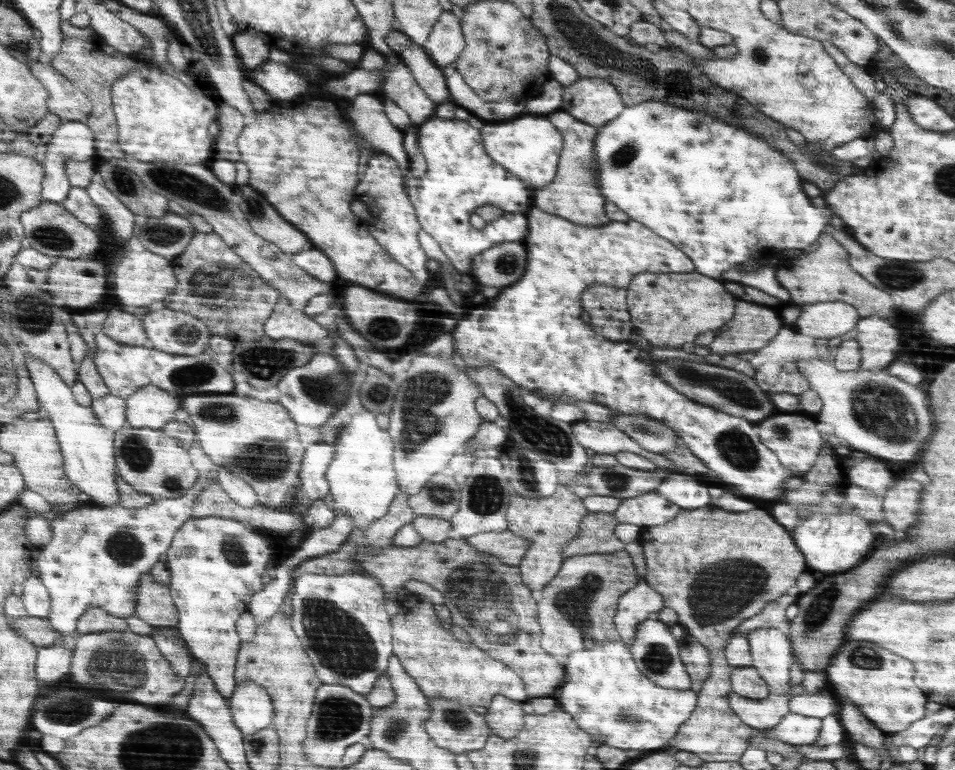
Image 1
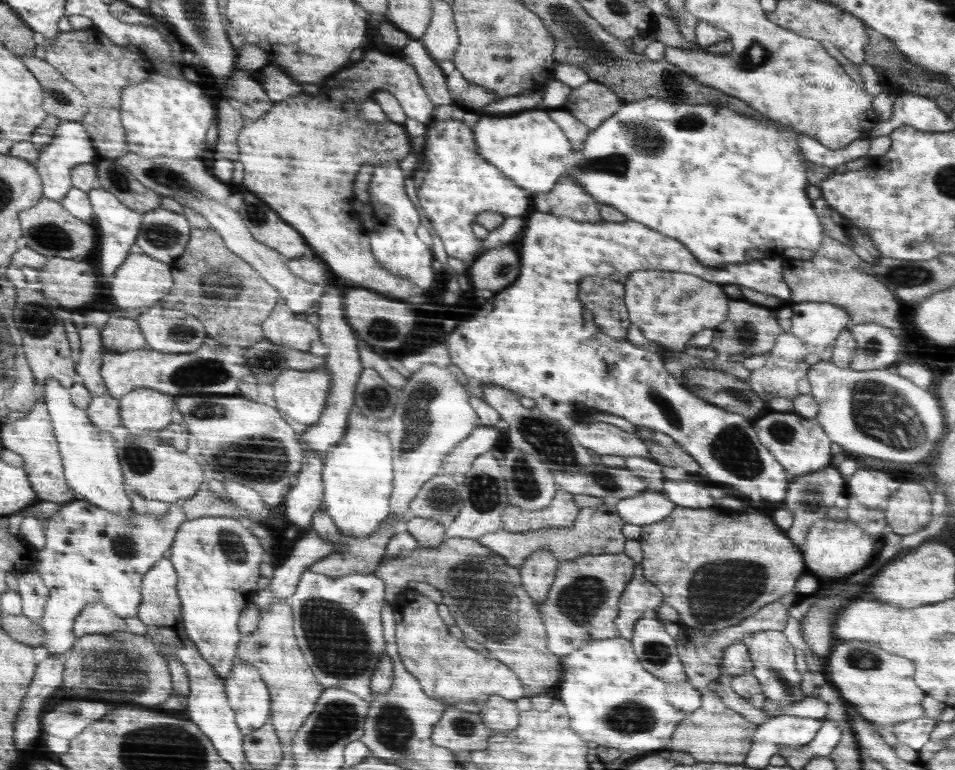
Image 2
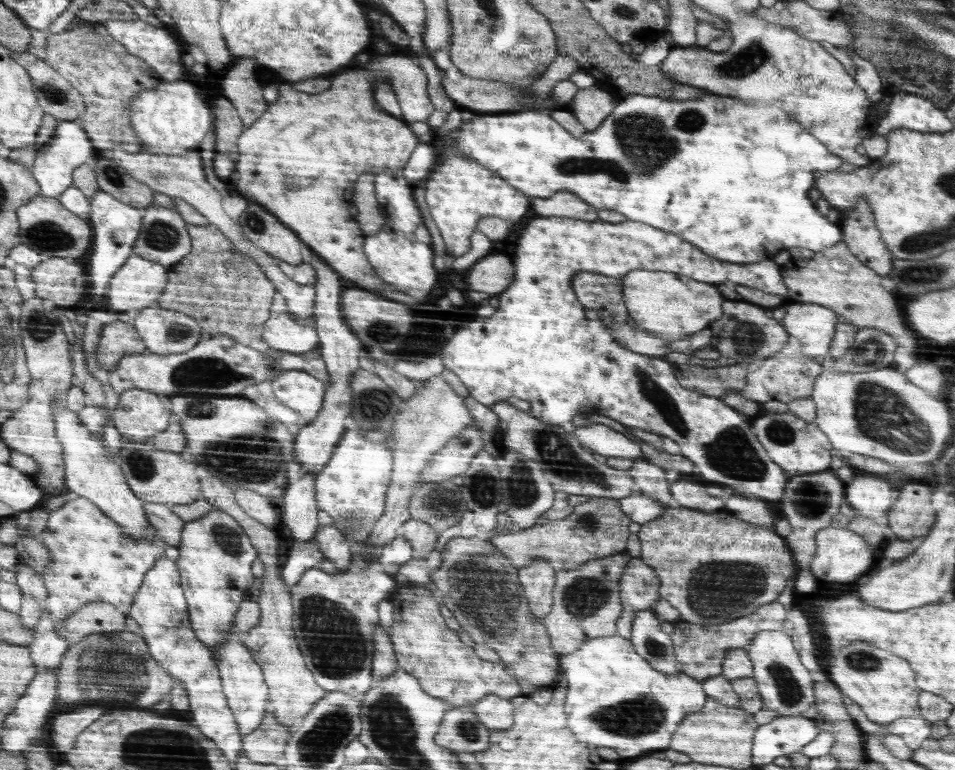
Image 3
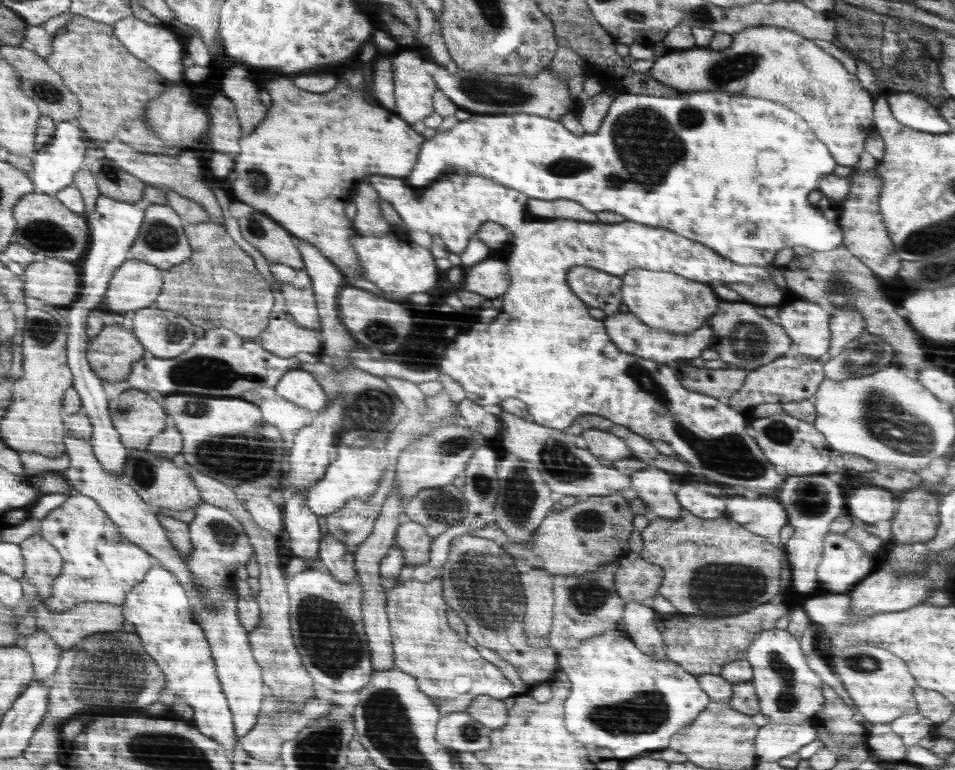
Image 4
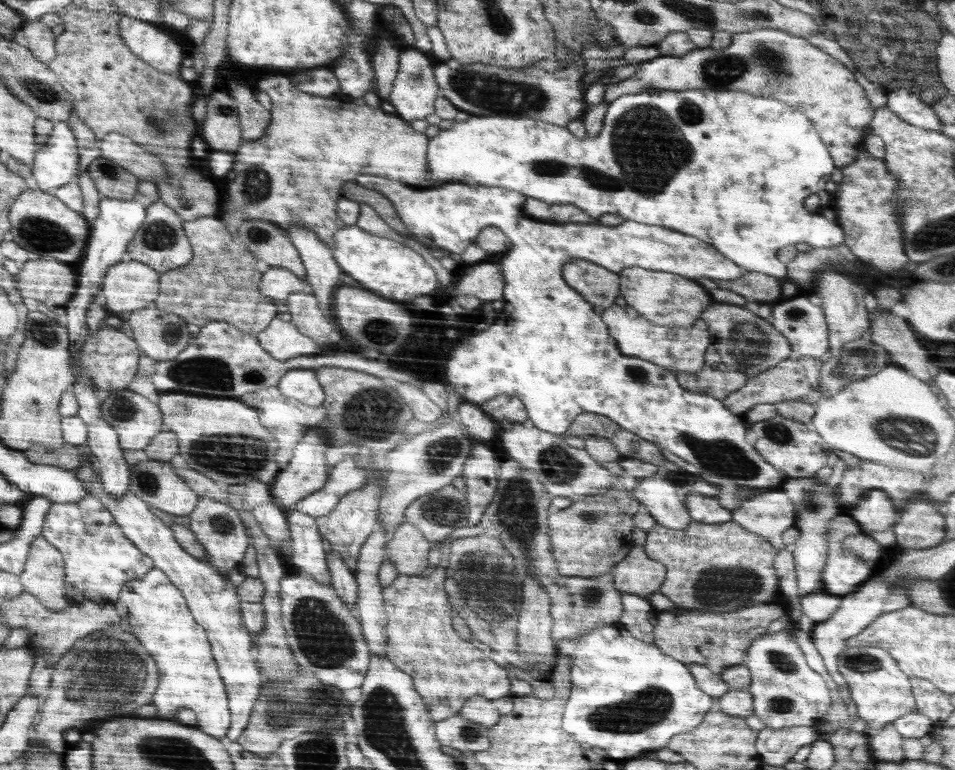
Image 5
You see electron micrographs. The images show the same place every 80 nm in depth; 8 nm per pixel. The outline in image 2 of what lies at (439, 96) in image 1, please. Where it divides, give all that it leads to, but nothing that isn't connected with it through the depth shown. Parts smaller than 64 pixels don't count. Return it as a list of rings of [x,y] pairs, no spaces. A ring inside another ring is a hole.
[[[410,39],[410,44],[408,43],[406,48],[404,47],[403,58],[410,60],[410,64],[414,64],[422,84],[424,84],[424,89],[434,105],[440,107],[453,104],[450,94],[448,94],[445,74],[420,40]]]

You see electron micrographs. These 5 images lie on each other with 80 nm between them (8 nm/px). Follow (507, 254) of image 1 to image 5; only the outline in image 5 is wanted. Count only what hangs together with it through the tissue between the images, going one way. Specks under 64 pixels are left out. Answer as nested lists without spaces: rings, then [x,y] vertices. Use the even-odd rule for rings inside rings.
[[[483,261],[484,264],[472,266],[472,274],[470,270],[460,278],[457,294],[471,294],[490,302],[490,300],[500,300],[502,292],[504,292],[504,276],[502,276],[502,268],[499,264],[490,264]]]

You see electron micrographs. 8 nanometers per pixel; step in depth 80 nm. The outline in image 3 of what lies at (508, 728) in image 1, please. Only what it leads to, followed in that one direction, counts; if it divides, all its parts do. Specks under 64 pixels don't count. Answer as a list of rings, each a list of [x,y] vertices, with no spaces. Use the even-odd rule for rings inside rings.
[[[488,695],[480,699],[478,704],[472,705],[472,710],[479,716],[481,723],[494,730],[506,730],[514,724],[514,706],[508,699],[496,695]]]

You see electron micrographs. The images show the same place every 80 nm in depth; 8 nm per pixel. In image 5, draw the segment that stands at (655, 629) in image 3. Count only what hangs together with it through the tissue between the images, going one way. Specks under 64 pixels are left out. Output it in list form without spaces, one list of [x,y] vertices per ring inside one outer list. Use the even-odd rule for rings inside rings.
[[[634,594],[621,595],[624,604],[624,611],[621,614],[620,622],[628,626],[638,640],[654,642],[653,626],[649,621],[650,616],[655,614],[653,606],[648,598]]]

